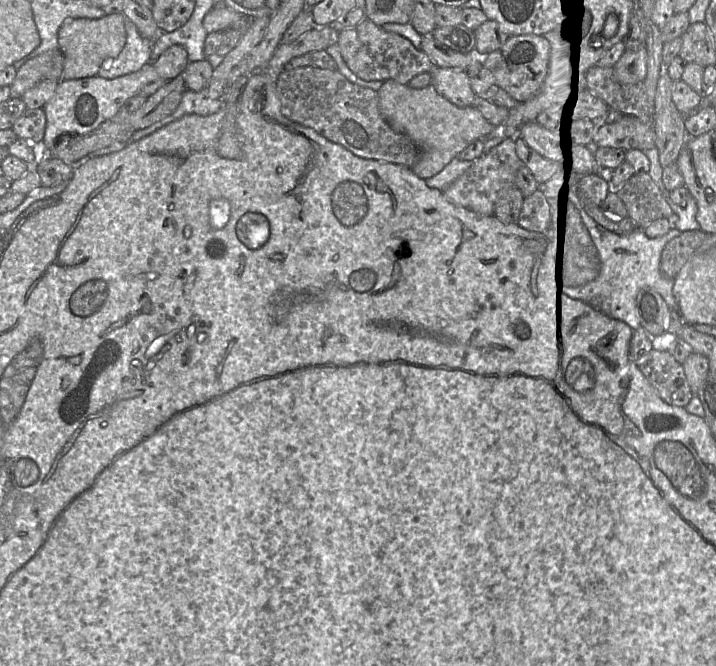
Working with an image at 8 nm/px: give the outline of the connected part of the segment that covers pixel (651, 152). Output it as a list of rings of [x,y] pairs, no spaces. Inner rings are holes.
[[[653,147],[643,152],[650,160],[651,167],[649,174],[651,178],[662,191],[666,201],[672,207],[672,210],[678,215],[675,228],[672,228],[664,236],[656,238],[650,238],[642,228],[638,228],[628,235],[618,235],[605,229],[588,214],[581,193],[577,188],[574,188],[546,195],[546,200],[549,205],[549,215],[545,223],[544,233],[542,233],[546,242],[545,257],[557,280],[584,302],[601,310],[612,318],[624,321],[633,330],[641,327],[638,314],[637,294],[643,288],[651,288],[659,293],[670,310],[678,309],[673,295],[675,280],[664,278],[660,272],[661,254],[665,245],[672,238],[679,235],[680,232],[700,230],[700,225],[696,218],[698,211],[696,200],[690,194],[690,198],[685,207],[674,203],[670,199],[669,191],[666,189],[663,182],[663,165],[661,164],[658,149]]]

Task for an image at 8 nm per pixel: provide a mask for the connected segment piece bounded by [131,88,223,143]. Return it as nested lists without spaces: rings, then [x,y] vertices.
[[[204,88],[199,92],[186,90],[182,95],[178,107],[172,114],[146,128],[133,132],[131,136],[132,143],[152,134],[153,132],[161,129],[171,122],[182,118],[185,115],[197,114],[201,116],[208,116],[217,113],[222,106],[222,97],[218,99],[212,99],[208,95],[207,88]]]

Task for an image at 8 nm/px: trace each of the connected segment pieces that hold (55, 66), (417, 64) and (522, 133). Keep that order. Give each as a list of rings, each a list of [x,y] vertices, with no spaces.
[[[59,48],[49,50],[27,60],[19,69],[17,69],[16,77],[12,84],[10,85],[11,98],[22,98],[22,96],[27,90],[35,87],[36,85],[44,81],[63,80],[62,79],[63,67],[64,55]]]
[[[368,19],[353,28],[338,32],[336,45],[351,72],[366,81],[393,80],[406,85],[419,74],[430,74],[435,67],[427,54],[410,40],[386,31]]]
[[[536,121],[523,123],[518,128],[516,137],[521,138],[531,150],[549,160],[562,162],[563,157],[568,155],[562,152],[565,149],[564,144],[570,141],[563,141],[555,132],[549,131]]]

